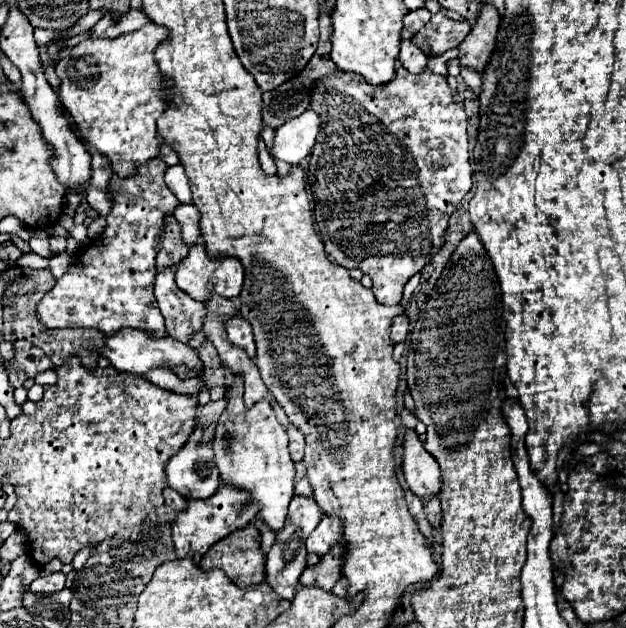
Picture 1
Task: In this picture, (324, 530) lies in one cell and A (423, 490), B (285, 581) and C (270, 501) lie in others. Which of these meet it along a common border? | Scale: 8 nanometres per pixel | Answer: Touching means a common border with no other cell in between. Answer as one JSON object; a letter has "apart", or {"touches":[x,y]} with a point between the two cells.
{"A":"apart","B":{"touches":[311,532]},"C":"apart"}

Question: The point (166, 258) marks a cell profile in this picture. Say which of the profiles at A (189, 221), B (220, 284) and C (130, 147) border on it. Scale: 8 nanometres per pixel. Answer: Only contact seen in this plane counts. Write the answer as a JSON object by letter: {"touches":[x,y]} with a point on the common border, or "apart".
{"A":{"touches":[180,231]},"B":{"touches":[184,258]},"C":"apart"}

